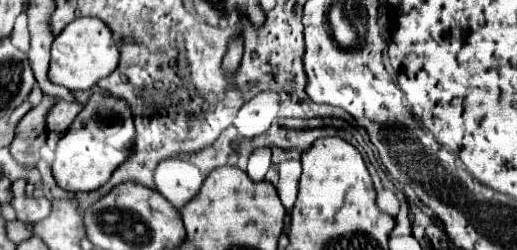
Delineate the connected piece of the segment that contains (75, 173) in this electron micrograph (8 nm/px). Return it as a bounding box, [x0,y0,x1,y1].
[51,94,135,192]

